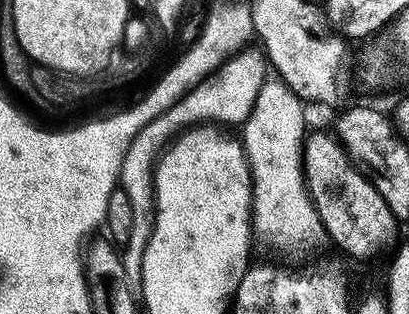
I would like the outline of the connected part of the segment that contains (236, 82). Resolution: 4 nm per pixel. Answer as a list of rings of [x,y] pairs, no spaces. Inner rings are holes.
[[[260,48],[241,50],[239,54],[229,58],[219,70],[214,71],[205,82],[195,86],[185,98],[178,100],[178,104],[174,104],[174,108],[170,108],[170,112],[162,112],[162,116],[150,120],[150,124],[146,124],[146,128],[142,128],[138,132],[138,136],[130,144],[128,151],[124,153],[124,173],[122,175],[122,186],[123,189],[128,191],[128,200],[131,209],[134,211],[134,225],[131,227],[130,237],[126,247],[126,262],[129,267],[143,267],[144,253],[148,247],[148,241],[152,239],[156,163],[160,161],[160,157],[164,155],[164,151],[168,149],[173,139],[183,134],[185,130],[193,129],[201,124],[219,124],[224,128],[232,128],[228,126],[236,126],[236,128],[243,127],[244,123],[252,117],[254,108],[258,104],[258,96],[262,92],[262,88],[269,81],[269,78],[270,63],[265,51]]]

